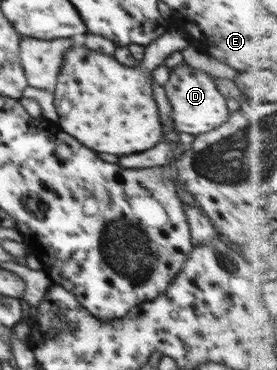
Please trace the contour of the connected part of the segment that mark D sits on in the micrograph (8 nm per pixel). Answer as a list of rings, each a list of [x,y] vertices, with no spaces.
[[[187,63],[171,70],[164,89],[172,106],[173,126],[186,140],[221,126],[230,117],[233,105],[220,93],[216,77],[187,66]]]

